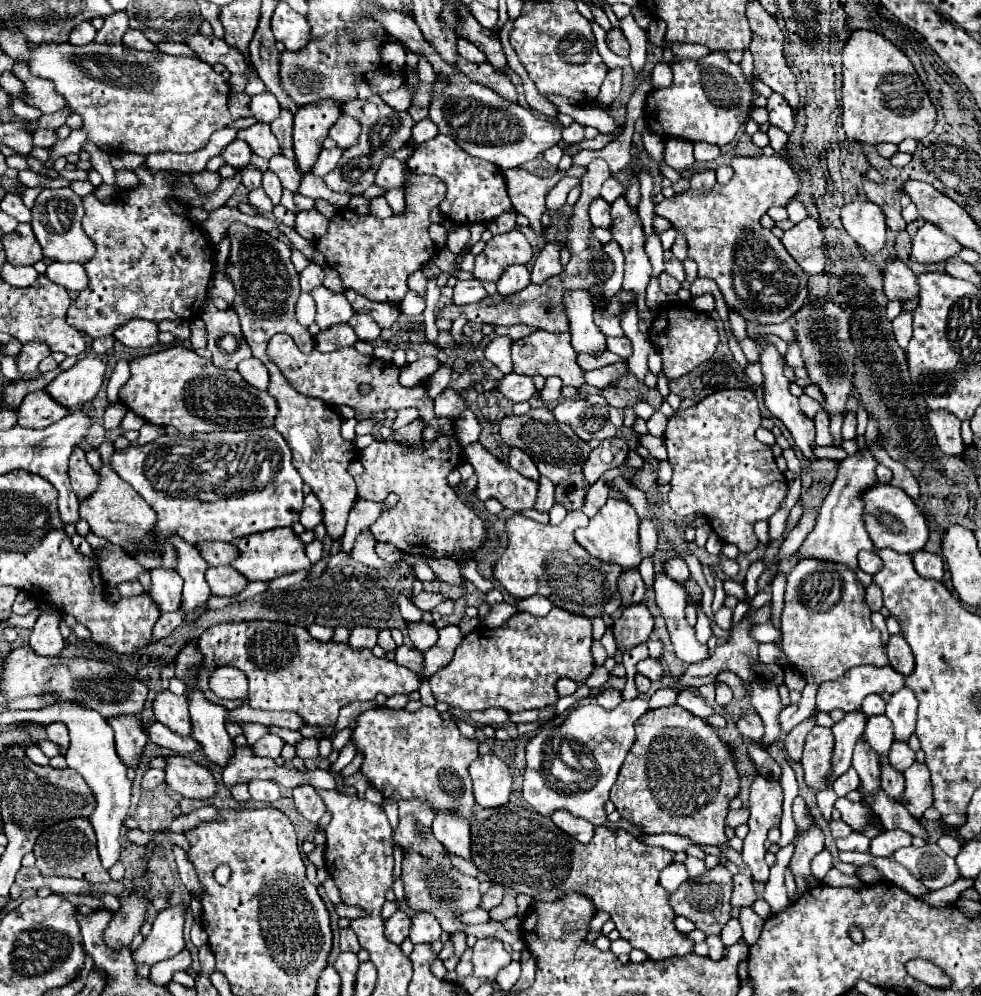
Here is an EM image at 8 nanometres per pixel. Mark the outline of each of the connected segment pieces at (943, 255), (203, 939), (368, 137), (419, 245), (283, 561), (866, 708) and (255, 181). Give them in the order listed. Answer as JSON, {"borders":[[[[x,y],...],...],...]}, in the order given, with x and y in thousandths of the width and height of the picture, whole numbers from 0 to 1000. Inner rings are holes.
{"borders":[[[[942,223],[942,227],[938,227],[930,239],[930,257],[940,265],[962,263],[975,257],[979,249],[981,247],[970,237],[962,235],[948,223]]],[[[198,928],[198,930],[196,930],[194,942],[196,942],[196,948],[202,950],[202,952],[208,950],[208,948],[212,948],[212,940],[210,940],[210,936],[208,936],[208,932],[206,932],[204,928]]],[[[377,96],[375,100],[357,100],[349,106],[349,112],[357,114],[369,124],[369,135],[367,141],[359,147],[359,151],[353,151],[349,155],[347,165],[330,177],[330,183],[336,191],[347,195],[369,195],[375,187],[381,185],[381,175],[387,169],[389,161],[393,157],[400,157],[418,141],[422,120],[416,112],[404,112],[402,108],[398,108],[387,96]]],[[[418,175],[412,187],[414,209],[410,215],[387,221],[381,217],[363,217],[363,213],[351,209],[351,215],[343,215],[336,221],[332,237],[322,241],[322,251],[332,259],[334,267],[347,275],[351,289],[375,301],[400,303],[406,307],[416,295],[416,277],[444,257],[444,247],[436,237],[436,215],[451,203],[453,195],[455,187],[444,177]]],[[[281,530],[281,532],[249,538],[247,542],[239,542],[239,548],[245,552],[245,560],[236,564],[236,570],[247,574],[247,578],[251,578],[255,584],[279,582],[283,578],[312,572],[318,568],[318,564],[312,558],[312,546],[300,536],[298,530]]],[[[887,697],[887,699],[883,699],[881,705],[879,705],[879,715],[881,715],[883,719],[901,717],[901,709],[903,709],[903,705],[899,703],[897,697]]],[[[251,169],[247,173],[247,183],[253,191],[263,191],[267,187],[267,173],[263,169]]]]}

